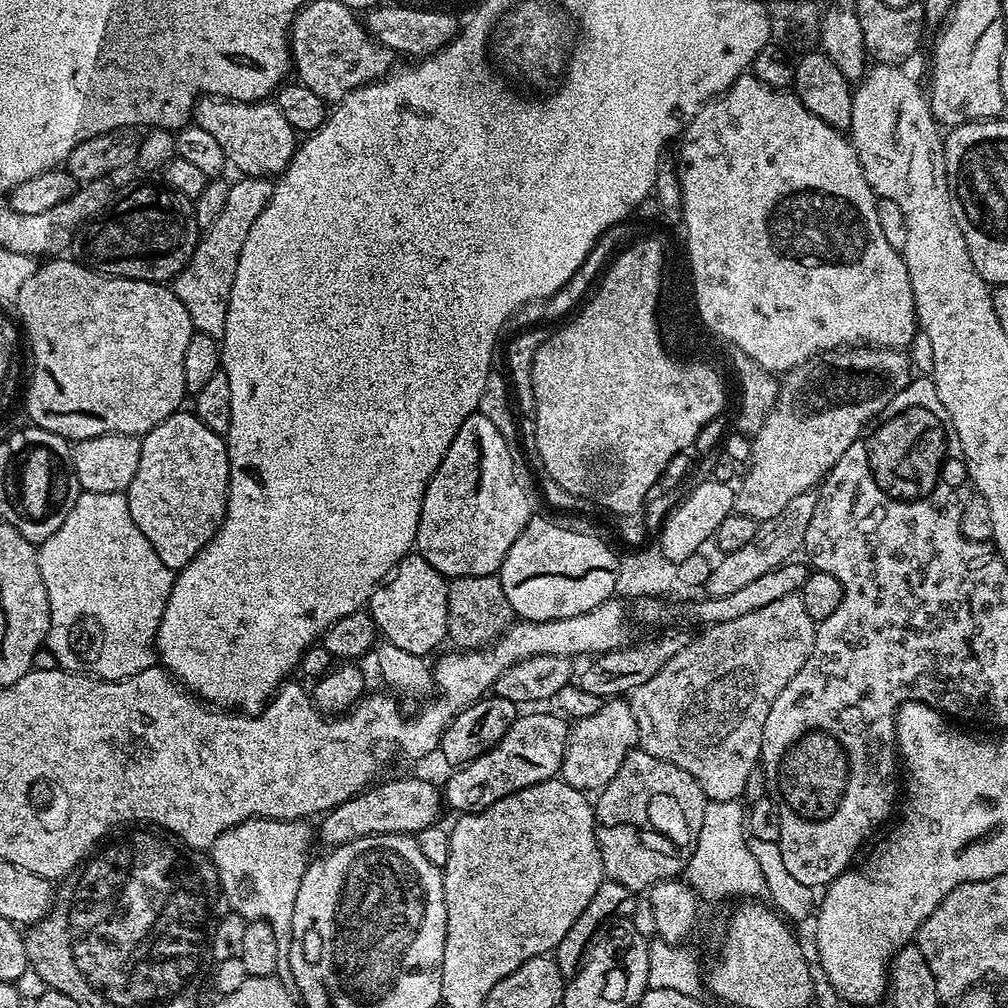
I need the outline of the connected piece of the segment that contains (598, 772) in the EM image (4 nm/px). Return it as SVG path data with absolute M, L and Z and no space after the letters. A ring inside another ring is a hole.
M605 699L595 714L577 720L569 727L559 779L565 780L579 792L599 793L610 782L610 778L618 774L618 766L626 762L626 754L633 752L639 743L638 722L634 722L627 699Z

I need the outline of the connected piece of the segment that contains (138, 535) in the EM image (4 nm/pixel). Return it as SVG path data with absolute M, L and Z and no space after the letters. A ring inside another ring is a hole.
M81 492L80 497L74 502L74 510L70 510L70 514L66 514L66 522L62 522L62 526L58 526L58 530L54 530L54 534L50 534L50 538L46 538L39 545L38 566L42 570L42 582L46 582L46 594L50 602L50 630L46 641L46 652L49 652L56 659L53 661L59 667L70 672L81 671L80 656L76 653L75 646L72 645L72 627L79 620L93 620L100 627L100 649L97 650L96 657L92 660L91 675L101 680L128 680L134 674L142 674L142 670L151 668L157 663L156 635L162 618L162 610L166 610L166 602L170 598L174 572L173 569L166 566L166 562L162 562L162 558L158 558L158 554L154 554L154 546L150 546L150 542L146 542L146 534L142 534L142 530L138 530L138 526L134 526L134 518L130 518L130 506L125 493L94 494L93 492Z

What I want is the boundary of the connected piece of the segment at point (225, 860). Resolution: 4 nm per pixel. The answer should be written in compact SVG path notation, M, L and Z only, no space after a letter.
M247 820L218 838L214 838L210 849L212 867L218 874L219 891L229 899L231 911L243 916L246 921L264 920L274 930L278 941L278 966L276 979L281 984L294 985L294 970L290 970L290 942L292 941L292 923L294 922L294 898L298 898L298 886L302 874L310 863L308 847L314 844L314 828L304 820Z

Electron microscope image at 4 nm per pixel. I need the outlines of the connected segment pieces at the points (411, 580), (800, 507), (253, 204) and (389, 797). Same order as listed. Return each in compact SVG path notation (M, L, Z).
M409 554L372 592L366 611L376 624L377 633L409 654L427 657L427 652L448 640L446 598L448 580L419 554Z
M815 491L798 494L786 502L786 510L769 520L761 520L756 525L754 538L741 546L739 550L723 553L712 565L710 578L706 585L708 596L729 596L736 593L741 586L754 582L754 578L766 574L766 570L774 570L779 564L789 563L795 552L799 553L804 547L806 530L810 527L810 518L814 514L814 506L818 506L818 495Z
M244 176L237 184L233 183L228 189L222 214L218 214L213 224L207 225L190 262L171 281L170 287L178 302L186 306L186 314L190 314L190 322L195 331L217 338L223 337L230 306L230 290L234 286L234 274L238 270L238 258L242 254L246 234L250 234L250 226L254 226L258 214L262 214L272 197L272 185L271 179L262 176Z
M404 776L385 784L376 782L327 813L319 821L318 840L328 844L324 846L335 846L374 834L415 834L441 819L440 804L442 808L441 789L420 776Z

